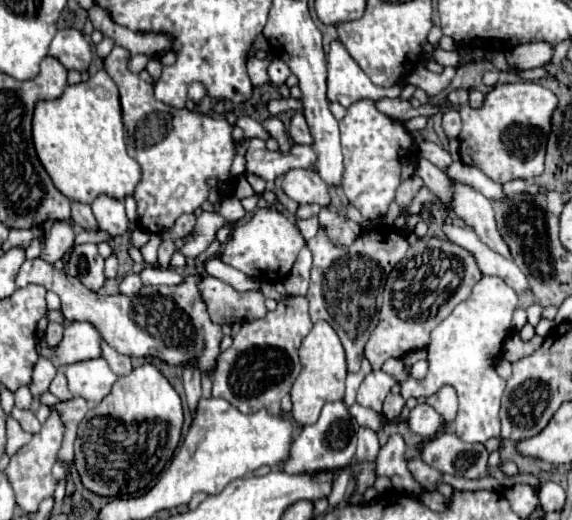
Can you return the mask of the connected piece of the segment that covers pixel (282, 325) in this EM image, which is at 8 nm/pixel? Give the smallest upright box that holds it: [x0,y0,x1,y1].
[212,297,312,415]

